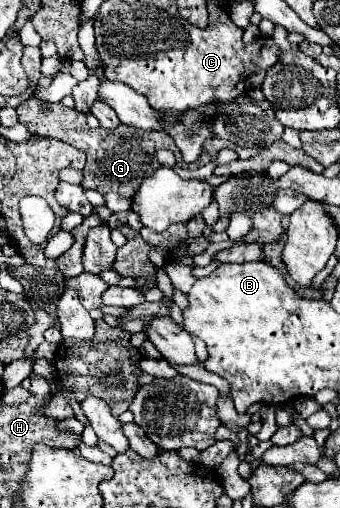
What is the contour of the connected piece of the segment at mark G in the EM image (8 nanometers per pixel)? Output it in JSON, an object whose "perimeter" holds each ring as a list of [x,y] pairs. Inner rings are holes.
{"perimeter":[[[29,97],[27,101],[23,101],[17,107],[17,115],[19,115],[19,121],[33,135],[57,137],[59,141],[67,141],[69,145],[73,145],[77,149],[83,149],[87,153],[87,165],[85,167],[97,169],[97,165],[99,165],[99,181],[83,181],[83,187],[95,189],[101,195],[115,191],[115,193],[121,193],[123,197],[133,197],[139,191],[141,181],[159,167],[159,161],[155,159],[155,151],[163,149],[163,147],[171,149],[177,155],[177,163],[183,169],[191,167],[191,165],[185,165],[185,161],[179,153],[179,147],[175,145],[173,137],[165,131],[149,131],[149,133],[143,133],[143,135],[129,135],[127,137],[127,131],[135,131],[135,129],[125,127],[125,125],[119,125],[115,129],[103,129],[103,127],[91,129],[87,125],[83,113],[79,113],[75,109],[69,109],[61,103],[43,105],[43,101],[39,101],[37,97]]]}

